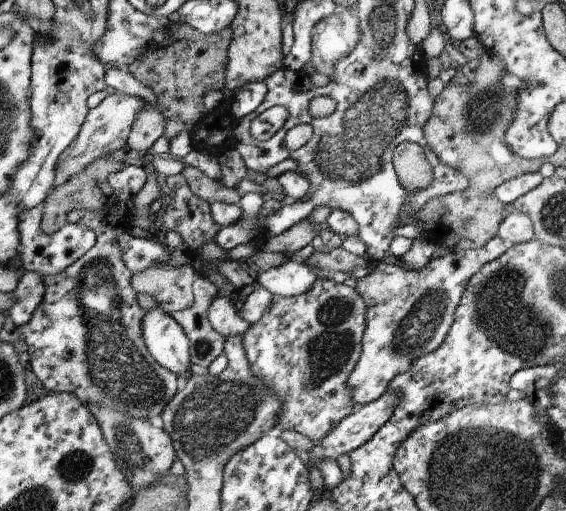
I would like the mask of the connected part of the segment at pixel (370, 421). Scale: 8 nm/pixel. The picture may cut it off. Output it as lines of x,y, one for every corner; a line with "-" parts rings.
387,390
383,396
380,396
380,399
368,405
357,407
352,415
349,415
347,419
340,420
339,425
328,432
328,436
324,436
324,439
316,443
314,448
306,454
308,468
311,470
312,488
316,488
316,492
325,488
323,470
320,469
320,464
316,464
316,462
318,460
337,460
338,456
349,455
356,448
366,445
394,415
396,408
399,407
400,398
402,396
398,392
394,394
392,390

